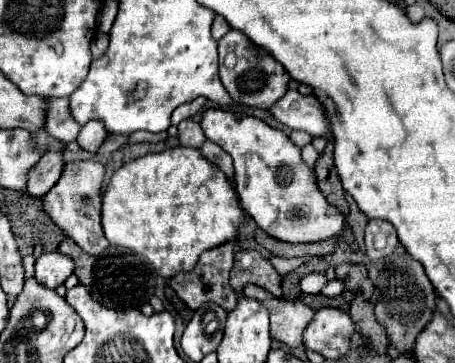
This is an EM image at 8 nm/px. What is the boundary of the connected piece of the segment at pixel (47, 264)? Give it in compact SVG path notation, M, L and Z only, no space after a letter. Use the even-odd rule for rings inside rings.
M54 251L54 253L42 253L36 259L36 279L48 289L60 287L72 273L74 273L74 261L70 255Z

